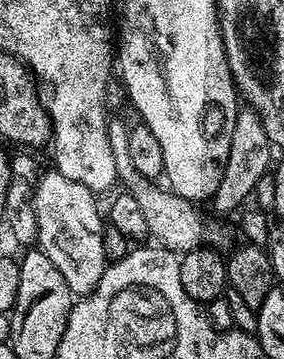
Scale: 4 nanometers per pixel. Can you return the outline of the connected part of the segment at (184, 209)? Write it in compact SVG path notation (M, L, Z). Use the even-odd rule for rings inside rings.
M110 117L107 121L107 135L109 136L109 148L112 149L113 162L117 167L117 180L126 193L131 194L134 200L140 205L141 212L144 213L144 219L148 235L167 250L178 254L187 253L190 250L196 250L204 242L213 244L219 239L221 234L217 227L203 220L200 210L194 203L187 198L181 197L175 191L157 186L148 175L138 173L133 168L129 155L129 136L130 127L125 124L121 118Z

